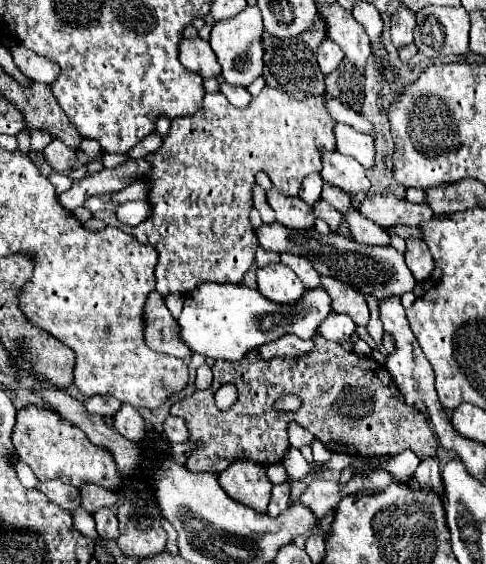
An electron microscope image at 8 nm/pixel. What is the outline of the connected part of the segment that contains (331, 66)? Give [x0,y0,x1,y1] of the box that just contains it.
[317,39,343,75]

